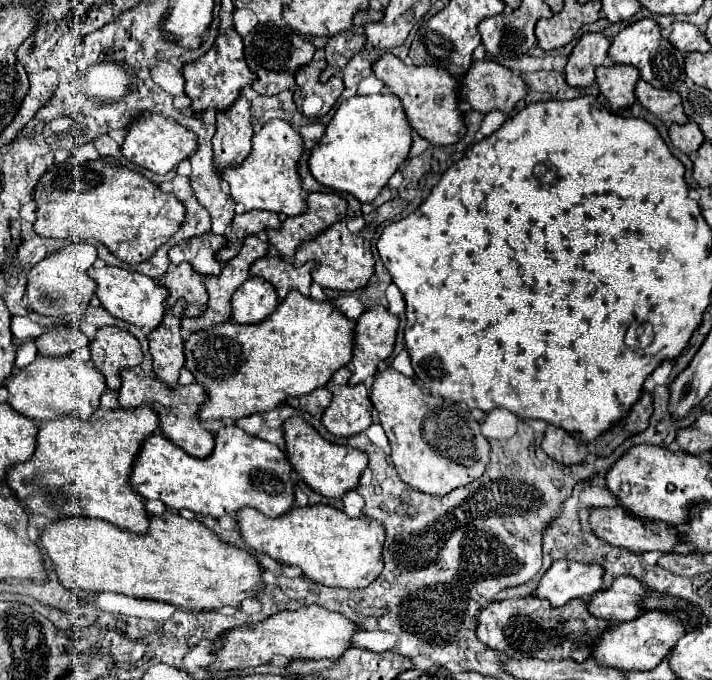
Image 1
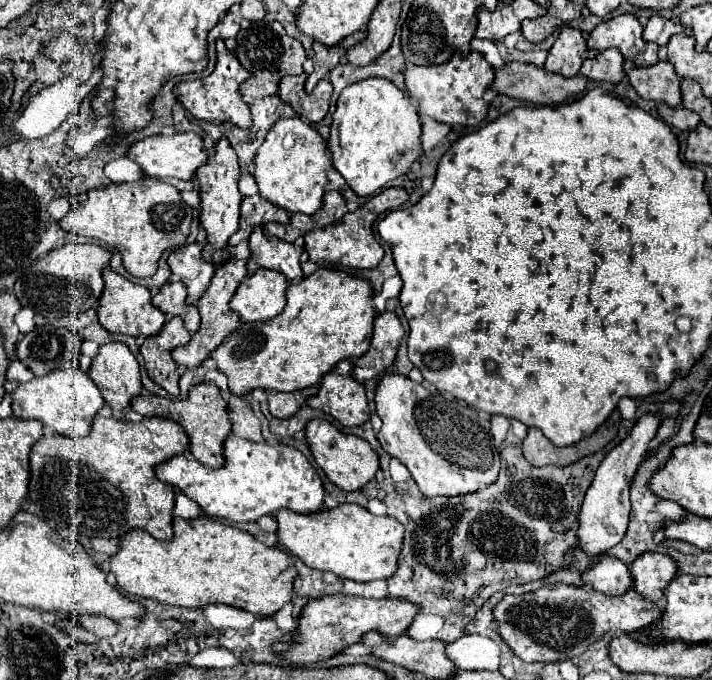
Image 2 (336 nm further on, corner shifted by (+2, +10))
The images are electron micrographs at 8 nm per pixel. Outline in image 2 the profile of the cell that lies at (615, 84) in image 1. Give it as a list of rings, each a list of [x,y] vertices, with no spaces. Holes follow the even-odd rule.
[[[609,48],[605,52],[599,52],[597,58],[585,60],[581,66],[581,74],[589,80],[605,80],[605,82],[621,82],[623,78],[623,56],[617,48]]]

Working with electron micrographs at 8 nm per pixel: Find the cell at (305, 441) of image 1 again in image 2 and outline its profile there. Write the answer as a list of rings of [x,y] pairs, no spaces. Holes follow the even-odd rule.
[[[327,420],[309,422],[305,432],[307,432],[309,448],[315,456],[315,462],[337,488],[345,492],[355,492],[375,478],[375,472],[379,470],[379,456],[373,452],[369,442],[365,442],[363,438],[353,436],[353,434],[343,434]]]

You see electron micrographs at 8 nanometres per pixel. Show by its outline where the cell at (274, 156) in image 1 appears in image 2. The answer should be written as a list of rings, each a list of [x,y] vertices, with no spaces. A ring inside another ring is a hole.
[[[281,118],[269,130],[265,142],[257,150],[255,156],[255,180],[259,186],[259,194],[287,212],[303,212],[313,214],[323,206],[325,184],[329,182],[327,174],[333,168],[331,156],[327,152],[327,142],[319,136],[319,132],[303,122],[301,118]]]

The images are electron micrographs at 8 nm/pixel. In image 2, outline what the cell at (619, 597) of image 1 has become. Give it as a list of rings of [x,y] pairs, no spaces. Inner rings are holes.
[[[645,552],[631,564],[635,590],[653,602],[665,598],[663,588],[677,576],[677,564],[671,556],[661,552]]]

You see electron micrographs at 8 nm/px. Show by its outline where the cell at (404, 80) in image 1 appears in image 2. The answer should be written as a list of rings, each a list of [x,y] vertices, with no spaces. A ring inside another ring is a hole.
[[[475,50],[467,56],[455,54],[441,66],[411,66],[403,74],[409,96],[419,102],[421,114],[449,126],[467,126],[467,122],[469,126],[477,126],[481,120],[485,120],[489,104],[483,100],[483,94],[493,82],[495,70],[491,64],[487,64],[483,54]]]

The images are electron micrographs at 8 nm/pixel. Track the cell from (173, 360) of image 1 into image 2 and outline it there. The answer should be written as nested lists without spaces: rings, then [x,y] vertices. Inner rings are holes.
[[[171,318],[163,324],[157,336],[151,336],[147,344],[141,346],[141,356],[145,360],[145,370],[149,378],[165,388],[171,396],[179,396],[179,374],[177,364],[171,358],[171,350],[177,346],[185,346],[191,334],[185,330],[179,318]]]

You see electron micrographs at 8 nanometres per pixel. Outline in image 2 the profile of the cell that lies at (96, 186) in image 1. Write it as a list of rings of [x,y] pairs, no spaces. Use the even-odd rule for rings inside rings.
[[[143,178],[143,180],[139,180],[139,182],[109,184],[109,186],[99,188],[99,190],[89,190],[89,192],[87,192],[87,200],[85,200],[83,204],[73,206],[73,208],[71,208],[71,212],[69,212],[69,214],[67,214],[59,224],[61,224],[67,232],[71,232],[73,236],[81,236],[81,238],[93,240],[93,242],[87,242],[87,244],[97,244],[107,248],[111,252],[113,249],[119,250],[119,252],[121,252],[121,256],[123,256],[123,266],[127,268],[127,272],[129,272],[131,276],[135,276],[135,278],[149,278],[149,276],[153,276],[153,274],[157,272],[157,262],[159,262],[159,258],[161,258],[161,254],[163,254],[165,250],[169,250],[169,248],[179,248],[179,246],[183,246],[183,244],[185,244],[185,240],[187,240],[187,236],[189,236],[189,228],[191,228],[191,206],[183,202],[183,198],[181,198],[179,190],[177,190],[177,188],[173,188],[171,184],[165,184],[165,182],[155,180],[155,178]]]

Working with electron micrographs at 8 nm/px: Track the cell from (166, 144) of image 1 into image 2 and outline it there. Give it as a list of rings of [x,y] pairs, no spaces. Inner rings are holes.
[[[177,132],[173,136],[149,136],[149,138],[143,138],[139,142],[135,142],[129,152],[127,152],[127,158],[137,162],[143,172],[147,176],[153,176],[153,178],[179,178],[179,180],[191,180],[197,172],[199,166],[203,166],[207,162],[207,152],[205,152],[205,146],[203,146],[203,140],[201,136],[193,134],[193,132]]]

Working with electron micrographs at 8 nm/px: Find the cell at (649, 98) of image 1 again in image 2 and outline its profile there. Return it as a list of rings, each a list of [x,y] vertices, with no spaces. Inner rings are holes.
[[[625,62],[625,74],[631,86],[643,100],[665,102],[669,106],[681,104],[681,82],[671,66],[671,62],[657,62],[647,68],[639,68],[633,62]]]

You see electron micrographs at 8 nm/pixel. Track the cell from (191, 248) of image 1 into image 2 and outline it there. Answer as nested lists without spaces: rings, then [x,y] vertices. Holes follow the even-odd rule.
[[[193,242],[193,244],[173,250],[167,260],[171,272],[177,278],[181,278],[181,282],[187,286],[187,302],[189,304],[195,304],[201,298],[203,290],[209,286],[209,282],[215,274],[213,264],[205,262],[201,258],[201,252],[203,252],[203,244]]]

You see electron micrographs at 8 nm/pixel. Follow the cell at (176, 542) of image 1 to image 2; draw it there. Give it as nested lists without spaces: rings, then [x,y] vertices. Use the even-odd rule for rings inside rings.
[[[209,516],[195,520],[175,518],[173,530],[175,536],[171,542],[155,540],[141,530],[131,530],[121,538],[119,552],[109,560],[121,590],[185,608],[229,604],[255,616],[273,616],[291,602],[293,580],[297,576],[291,554],[269,548],[255,536]]]

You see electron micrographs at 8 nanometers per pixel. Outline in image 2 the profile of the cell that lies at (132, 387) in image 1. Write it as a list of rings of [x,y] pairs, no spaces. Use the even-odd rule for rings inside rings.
[[[197,384],[191,386],[189,390],[189,398],[183,400],[169,400],[169,398],[161,398],[155,394],[141,394],[137,398],[133,398],[131,408],[141,414],[141,416],[165,416],[169,420],[175,420],[177,424],[183,426],[183,430],[187,432],[191,444],[189,450],[195,456],[195,460],[199,460],[201,464],[205,464],[207,468],[221,468],[225,462],[223,456],[223,444],[225,438],[231,434],[231,420],[227,414],[227,402],[221,396],[221,390],[215,384]]]

